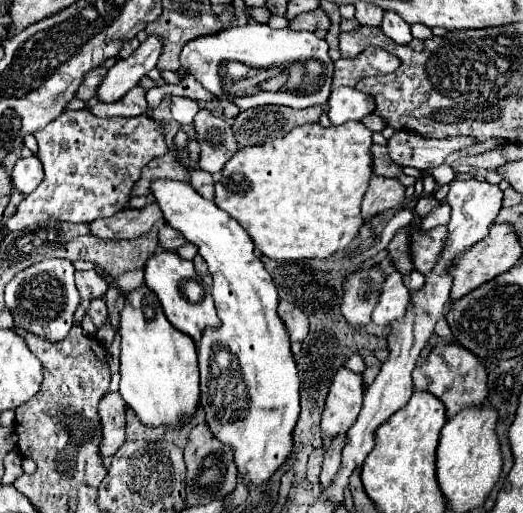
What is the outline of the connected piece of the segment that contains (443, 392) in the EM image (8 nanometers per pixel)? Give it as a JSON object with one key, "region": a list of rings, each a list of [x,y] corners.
{"region":[[[441,343],[435,345],[427,361],[423,365],[417,365],[413,371],[413,385],[419,391],[427,391],[443,401],[447,409],[447,419],[453,419],[461,409],[483,405],[487,401],[487,371],[485,365],[471,355],[469,349],[463,349],[459,343]]]}

